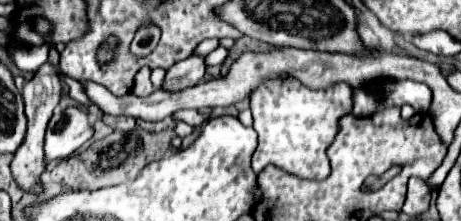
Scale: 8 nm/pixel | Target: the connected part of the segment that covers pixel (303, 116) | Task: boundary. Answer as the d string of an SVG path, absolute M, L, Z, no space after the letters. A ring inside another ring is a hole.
M296 77L266 79L250 93L250 111L254 117L254 129L258 133L258 147L252 155L254 173L260 173L266 165L274 165L300 179L326 179L330 175L326 149L332 145L340 129L340 119L352 113L352 87L348 83L336 83L328 89L310 89L302 85Z

